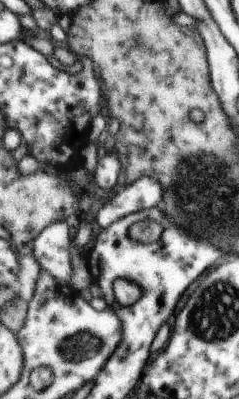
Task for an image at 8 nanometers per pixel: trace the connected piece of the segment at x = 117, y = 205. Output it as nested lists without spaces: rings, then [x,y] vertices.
[[[141,177],[131,185],[117,189],[113,198],[97,212],[96,222],[101,230],[107,230],[131,213],[160,208],[162,201],[163,188],[160,183],[151,177]]]

